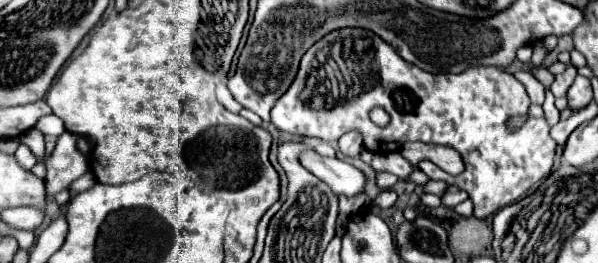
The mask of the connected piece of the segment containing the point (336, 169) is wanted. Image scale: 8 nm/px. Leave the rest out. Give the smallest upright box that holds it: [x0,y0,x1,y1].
[300,151,366,197]

